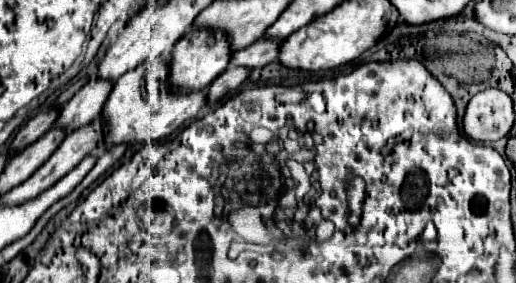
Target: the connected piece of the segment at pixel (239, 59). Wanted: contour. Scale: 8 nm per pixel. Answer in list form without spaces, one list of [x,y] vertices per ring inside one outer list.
[[[260,39],[246,49],[234,51],[230,55],[230,65],[256,69],[256,67],[264,67],[264,65],[276,61],[276,57],[278,57],[278,41],[262,41]]]

